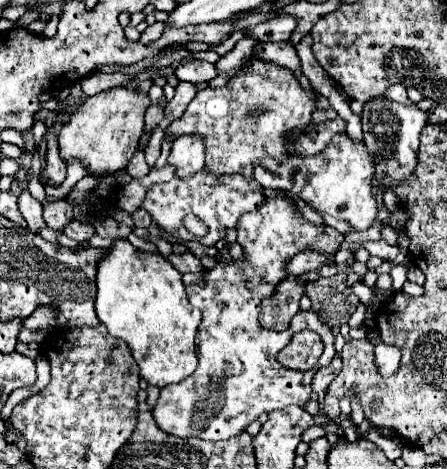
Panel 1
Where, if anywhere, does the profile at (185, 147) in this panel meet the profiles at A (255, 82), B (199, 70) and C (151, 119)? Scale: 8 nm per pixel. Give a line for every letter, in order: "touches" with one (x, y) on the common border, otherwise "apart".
A: touches (201, 138)
B: apart
C: apart

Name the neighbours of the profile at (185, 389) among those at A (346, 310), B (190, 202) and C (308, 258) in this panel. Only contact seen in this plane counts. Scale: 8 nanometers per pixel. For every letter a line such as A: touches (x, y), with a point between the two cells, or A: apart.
A: touches (320, 318)
B: touches (249, 212)
C: touches (300, 252)

